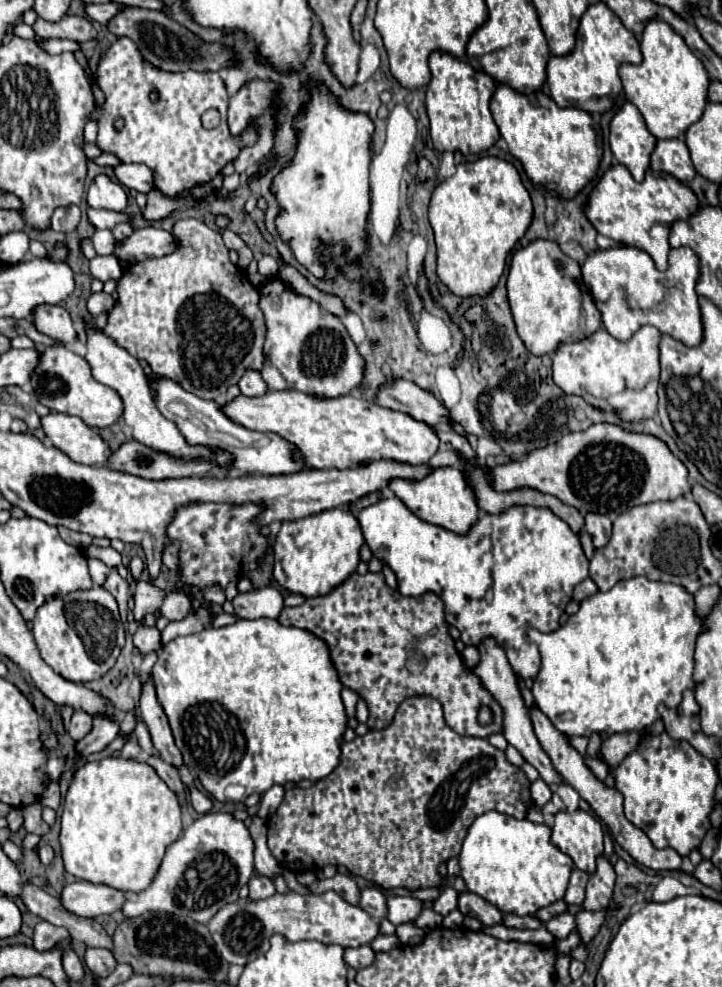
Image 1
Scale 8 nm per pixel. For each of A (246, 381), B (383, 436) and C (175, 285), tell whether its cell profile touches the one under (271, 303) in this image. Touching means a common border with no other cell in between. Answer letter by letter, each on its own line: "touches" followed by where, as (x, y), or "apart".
A: touches (263, 380)
B: touches (309, 393)
C: touches (266, 328)

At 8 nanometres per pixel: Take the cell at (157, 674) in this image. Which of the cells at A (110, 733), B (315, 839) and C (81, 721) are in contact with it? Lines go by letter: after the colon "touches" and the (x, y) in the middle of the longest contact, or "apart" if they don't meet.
A: apart
B: touches (333, 769)
C: apart

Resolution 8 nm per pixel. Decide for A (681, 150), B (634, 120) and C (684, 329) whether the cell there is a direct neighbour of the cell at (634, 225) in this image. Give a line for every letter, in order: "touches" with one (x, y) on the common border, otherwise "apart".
A: touches (669, 174)
B: touches (630, 172)
C: touches (651, 257)

